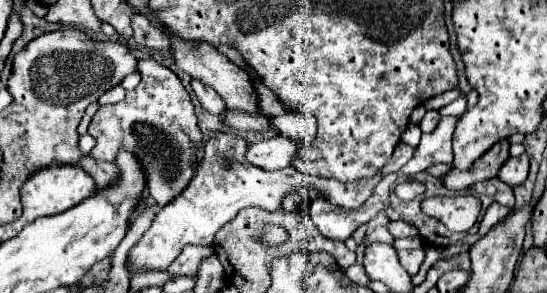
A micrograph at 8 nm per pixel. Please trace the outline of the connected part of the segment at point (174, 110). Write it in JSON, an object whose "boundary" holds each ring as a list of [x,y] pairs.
{"boundary":[[[137,59],[137,69],[141,73],[141,83],[133,91],[127,91],[121,103],[101,105],[95,113],[89,125],[89,135],[97,141],[91,157],[115,161],[121,147],[133,151],[143,163],[149,195],[163,207],[191,181],[191,157],[197,155],[203,133],[197,127],[191,97],[171,69],[153,59]]]}

